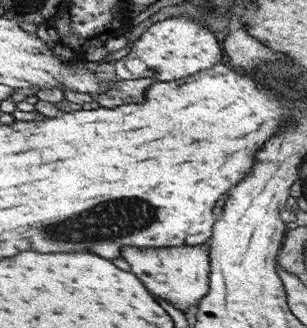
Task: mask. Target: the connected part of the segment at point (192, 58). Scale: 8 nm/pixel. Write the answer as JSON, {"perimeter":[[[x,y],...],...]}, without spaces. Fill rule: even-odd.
{"perimeter":[[[182,17],[167,18],[155,22],[131,43],[129,52],[114,61],[113,68],[118,79],[137,80],[151,78],[155,82],[167,82],[193,76],[213,64],[224,61],[221,42],[209,30]]]}

